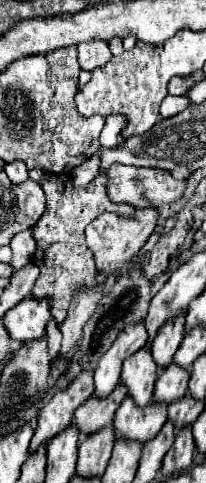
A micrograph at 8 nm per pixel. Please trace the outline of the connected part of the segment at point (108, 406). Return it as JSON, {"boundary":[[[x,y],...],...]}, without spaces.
{"boundary":[[[119,383],[111,395],[107,395],[107,397],[91,395],[91,399],[87,399],[81,407],[77,407],[75,425],[81,429],[81,435],[89,435],[93,429],[111,425],[113,415],[117,411],[121,399],[125,397],[125,393],[127,393],[127,387],[123,383]]]}

